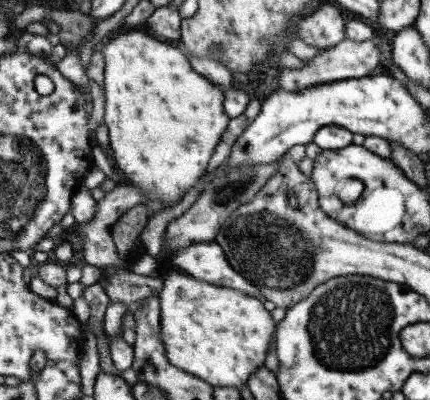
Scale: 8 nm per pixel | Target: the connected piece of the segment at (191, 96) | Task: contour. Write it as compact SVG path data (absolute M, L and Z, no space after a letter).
M119 29L116 33L112 33L108 42L102 48L102 56L104 57L104 95L105 95L105 117L104 122L109 130L109 146L115 155L115 162L119 166L123 174L130 180L132 185L144 189L148 193L148 201L161 202L167 206L176 206L178 202L186 196L186 193L198 184L198 180L204 176L206 168L210 166L210 158L214 156L218 144L222 142L222 136L230 124L230 116L225 110L225 89L222 86L214 84L213 81L207 80L204 76L200 76L198 71L193 68L190 63L189 56L180 46L174 48L156 40L154 35L149 31L142 33L141 31L131 31L129 29Z

